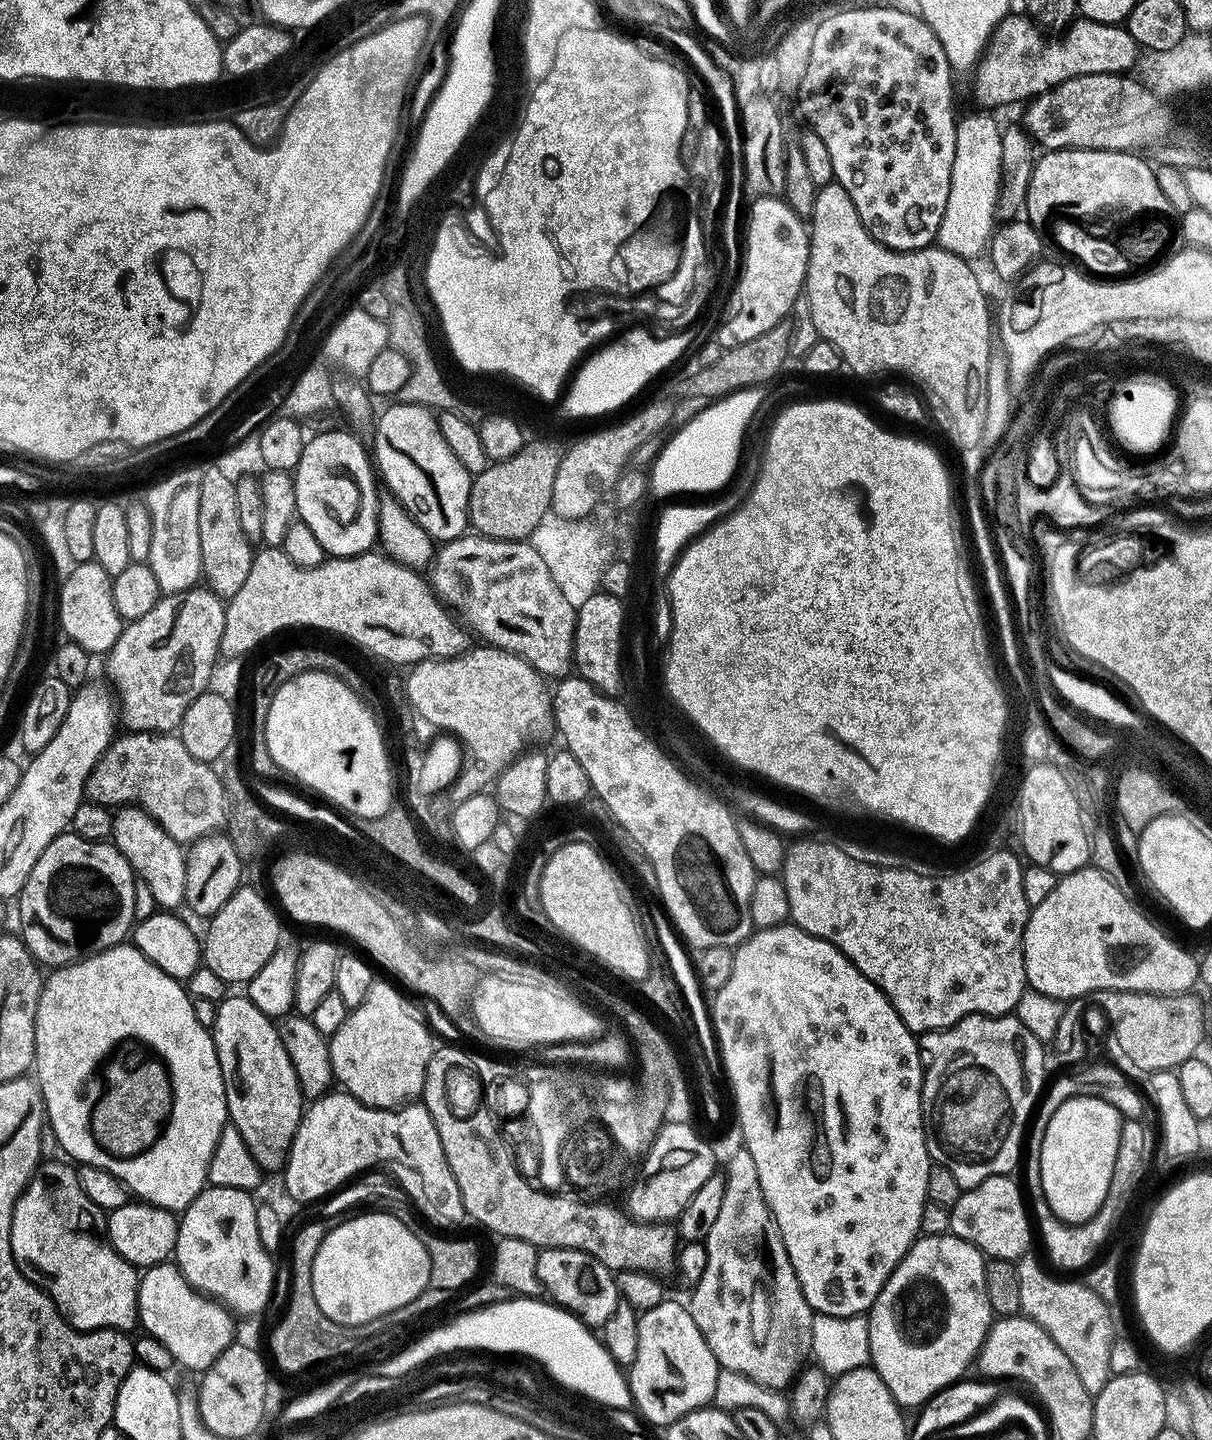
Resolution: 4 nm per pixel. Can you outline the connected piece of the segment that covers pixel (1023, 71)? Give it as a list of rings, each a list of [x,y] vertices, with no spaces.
[[[1021,14],[1005,16],[993,32],[988,51],[982,56],[974,70],[974,98],[979,107],[986,110],[996,110],[1006,106],[1015,99],[1029,99],[1055,88],[1070,77],[1078,75],[1094,75],[1108,73],[1123,73],[1126,68],[1134,68],[1138,60],[1138,45],[1133,36],[1121,25],[1096,23],[1093,20],[1078,18],[1073,21],[1072,27],[1065,33],[1066,39],[1045,44],[1041,29],[1027,16]]]

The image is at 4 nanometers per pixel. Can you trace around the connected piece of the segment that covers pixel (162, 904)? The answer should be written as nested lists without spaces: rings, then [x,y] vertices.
[[[124,806],[113,815],[112,835],[114,846],[130,862],[133,872],[150,886],[157,909],[176,910],[184,904],[186,894],[185,849],[150,814],[140,808]]]

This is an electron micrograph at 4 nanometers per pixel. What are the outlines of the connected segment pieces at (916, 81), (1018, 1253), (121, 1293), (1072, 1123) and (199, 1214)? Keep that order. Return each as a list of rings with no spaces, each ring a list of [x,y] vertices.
[[[848,8],[845,12],[825,15],[814,34],[814,44],[810,49],[809,62],[806,64],[803,87],[804,101],[800,108],[808,115],[811,127],[830,150],[834,162],[844,160],[844,177],[842,183],[847,192],[858,194],[858,207],[864,228],[879,244],[893,248],[895,252],[913,252],[927,248],[936,240],[946,210],[946,198],[950,198],[950,174],[954,170],[956,153],[956,121],[958,112],[952,109],[952,76],[954,70],[946,58],[946,50],[934,30],[919,15],[911,16],[908,12],[899,12],[896,8]]]
[[[1001,1175],[986,1178],[973,1189],[966,1189],[952,1207],[948,1208],[949,1228],[948,1232],[953,1236],[970,1242],[985,1256],[993,1260],[1010,1260],[1019,1262],[1033,1251],[1034,1221],[1030,1215],[1030,1209],[1026,1203],[1026,1192],[1021,1181],[1015,1175]]]
[[[45,1159],[38,1169],[38,1178],[24,1189],[10,1226],[12,1257],[24,1277],[48,1295],[68,1323],[83,1332],[92,1332],[95,1328],[116,1328],[119,1332],[131,1333],[132,1327],[136,1328],[138,1324],[141,1273],[135,1264],[123,1260],[105,1239],[106,1213],[86,1198],[79,1171],[71,1163],[68,1164]]]
[[[1071,1096],[1050,1118],[1050,1122],[1044,1131],[1044,1137],[1038,1147],[1040,1165],[1038,1171],[1042,1178],[1042,1194],[1046,1202],[1050,1202],[1050,1210],[1062,1222],[1067,1224],[1084,1224],[1102,1206],[1106,1194],[1110,1190],[1110,1178],[1114,1174],[1114,1158],[1118,1158],[1118,1150],[1122,1146],[1120,1140],[1120,1124],[1122,1117],[1110,1102],[1106,1102],[1100,1096]]]
[[[208,1186],[198,1194],[198,1198],[194,1198],[194,1202],[190,1202],[190,1206],[185,1208],[179,1217],[178,1242],[174,1253],[175,1265],[188,1280],[189,1286],[219,1301],[229,1312],[240,1318],[258,1315],[271,1302],[272,1287],[276,1284],[273,1257],[258,1238],[256,1206],[257,1201],[251,1192]]]

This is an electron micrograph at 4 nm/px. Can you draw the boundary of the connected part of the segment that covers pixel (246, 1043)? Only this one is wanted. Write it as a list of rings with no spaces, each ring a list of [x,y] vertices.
[[[228,994],[216,1005],[216,1021],[212,1023],[210,1031],[214,1046],[218,1050],[218,1066],[222,1066],[229,1121],[236,1127],[238,1134],[242,1134],[246,1146],[250,1146],[250,1154],[254,1154],[254,1162],[258,1162],[260,1169],[265,1173],[279,1173],[288,1160],[288,1151],[304,1114],[306,1099],[300,1090],[294,1065],[290,1062],[282,1038],[279,1037],[277,1025],[273,1017],[254,1006],[247,994]]]

